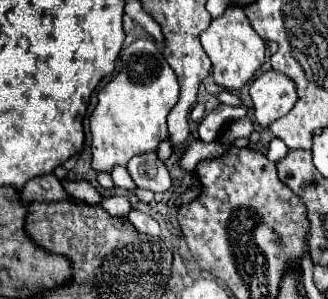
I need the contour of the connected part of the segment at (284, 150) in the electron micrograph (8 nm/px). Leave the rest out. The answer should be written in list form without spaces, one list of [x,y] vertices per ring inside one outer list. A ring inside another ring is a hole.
[[[274,138],[272,142],[270,142],[270,146],[268,146],[268,160],[270,162],[278,162],[278,160],[282,160],[284,156],[288,154],[288,146],[280,140],[280,138]]]

